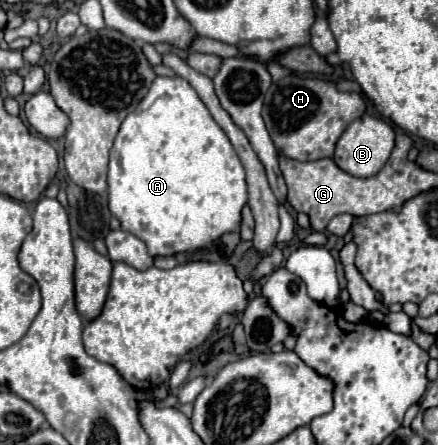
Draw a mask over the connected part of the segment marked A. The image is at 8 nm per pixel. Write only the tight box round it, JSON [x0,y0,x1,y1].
[108,76,248,258]

